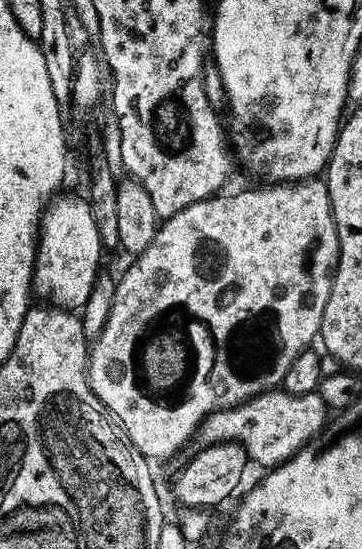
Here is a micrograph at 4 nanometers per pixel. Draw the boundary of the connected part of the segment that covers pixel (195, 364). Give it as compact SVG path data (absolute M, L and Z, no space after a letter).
M316 177L316 178L314 178L314 179L301 179L301 180L299 180L299 182L297 182L297 183L280 183L280 182L278 182L278 181L275 181L275 182L272 182L272 183L271 183L271 184L270 184L270 185L267 185L267 186L271 186L271 187L255 187L255 188L253 188L253 189L252 189L252 191L239 191L239 192L237 192L237 193L236 193L236 195L227 195L227 194L228 194L228 193L220 193L220 194L218 194L218 195L212 195L212 196L211 196L211 198L209 198L209 199L202 199L202 200L201 200L201 201L197 201L197 202L196 202L196 203L190 203L190 204L189 204L189 205L188 205L188 207L186 207L186 208L185 208L185 209L181 209L181 213L173 213L173 214L172 214L172 215L169 215L169 216L166 216L166 218L164 218L164 219L163 219L163 220L162 220L162 222L160 222L160 225L159 225L159 232L158 232L158 233L157 233L157 234L155 234L155 236L154 236L154 237L153 237L153 245L149 245L149 249L145 249L145 250L144 250L144 251L143 251L143 252L141 252L141 253L140 253L140 254L139 254L139 255L136 255L136 256L134 256L134 258L132 258L132 259L131 259L131 260L130 260L130 262L131 262L131 268L129 268L129 269L128 269L128 271L127 271L127 272L125 272L125 273L124 273L124 275L123 275L123 276L121 276L121 277L120 277L120 276L118 276L118 279L117 279L117 282L116 282L116 285L115 285L115 296L114 296L114 297L113 297L113 309L109 309L109 321L107 321L107 322L106 322L106 323L105 323L105 329L103 329L103 330L102 330L102 331L101 331L101 333L100 333L100 334L99 334L99 338L98 338L98 339L96 339L96 340L94 340L94 342L92 342L92 343L91 343L91 344L90 344L90 347L89 347L89 358L88 358L88 360L87 360L87 380L88 380L88 381L89 381L89 385L90 385L90 386L91 386L91 388L92 388L92 389L93 389L93 393L94 393L94 394L95 394L95 395L96 395L96 396L97 396L97 398L99 398L99 400L100 400L100 401L102 401L102 403L104 403L104 405L106 405L106 407L107 407L107 409L108 409L108 411L110 411L110 412L111 412L111 414L112 414L112 415L114 415L114 416L115 416L115 418L116 418L116 419L118 419L118 420L119 420L119 423L120 423L120 425L122 425L122 427L123 427L123 428L124 428L124 429L125 429L125 433L126 433L126 434L127 434L127 436L128 436L128 437L129 437L129 441L133 441L133 445L134 445L134 446L135 446L135 448L137 448L137 450L139 450L139 451L140 451L140 452L141 452L141 454L143 454L143 456L145 456L145 458L146 458L146 459L147 459L147 460L149 460L149 461L156 461L156 460L155 460L155 459L167 459L167 458L169 458L169 457L170 457L170 455L175 455L175 454L177 454L177 453L178 453L178 451L179 451L179 450L181 450L181 449L182 449L182 447L183 447L183 446L185 446L185 445L186 445L186 443L187 443L187 442L189 442L189 441L190 441L190 439L191 439L191 442L192 442L192 440L194 440L194 439L195 439L195 438L196 438L196 435L197 435L197 432L198 432L198 429L199 429L199 426L200 426L200 425L201 425L201 424L202 424L202 423L203 423L203 420L204 420L204 419L206 419L206 418L207 418L207 416L209 416L209 415L212 415L212 414L213 414L213 413L214 413L214 411L220 411L220 410L221 410L221 409L225 409L225 408L226 408L226 407L238 407L238 406L239 406L239 404L240 404L240 403L243 403L243 402L245 402L245 400L247 400L247 399L250 399L250 398L251 398L251 396L253 396L253 395L260 395L260 394L261 394L261 392L262 392L262 391L269 391L269 390L272 390L272 389L275 389L275 388L278 388L278 387L279 387L279 386L280 386L280 384L282 384L282 381L283 381L283 378L284 378L284 377L285 377L285 373L286 373L286 372L287 372L287 370L288 370L288 369L289 369L289 365L293 365L293 361L294 361L294 360L295 360L295 359L296 359L296 357L297 357L297 356L299 356L299 355L300 355L300 353L302 353L302 352L303 352L303 351L306 351L306 350L308 350L308 348L310 348L310 347L311 347L311 346L312 346L312 344L314 344L314 343L311 343L311 342L313 342L313 341L314 341L314 339L315 339L315 342L316 342L316 339L317 339L317 336L318 336L318 335L319 335L319 326L320 326L320 325L321 325L321 321L322 321L322 320L323 320L323 314L324 314L324 313L325 313L325 305L326 305L326 304L327 304L327 302L328 302L328 301L329 301L329 293L330 293L330 292L331 292L331 281L332 281L332 279L334 279L334 278L335 278L335 267L336 267L336 266L337 266L337 265L338 265L338 264L339 264L339 238L338 238L338 237L337 237L337 225L336 225L336 224L335 224L335 222L334 222L334 221L333 221L333 213L332 213L332 212L331 212L331 198L330 198L330 197L329 197L329 189L328 189L328 188L327 188L327 185L326 185L326 182L324 182L324 180L323 180L323 179L322 179L322 178L319 178L319 177Z

